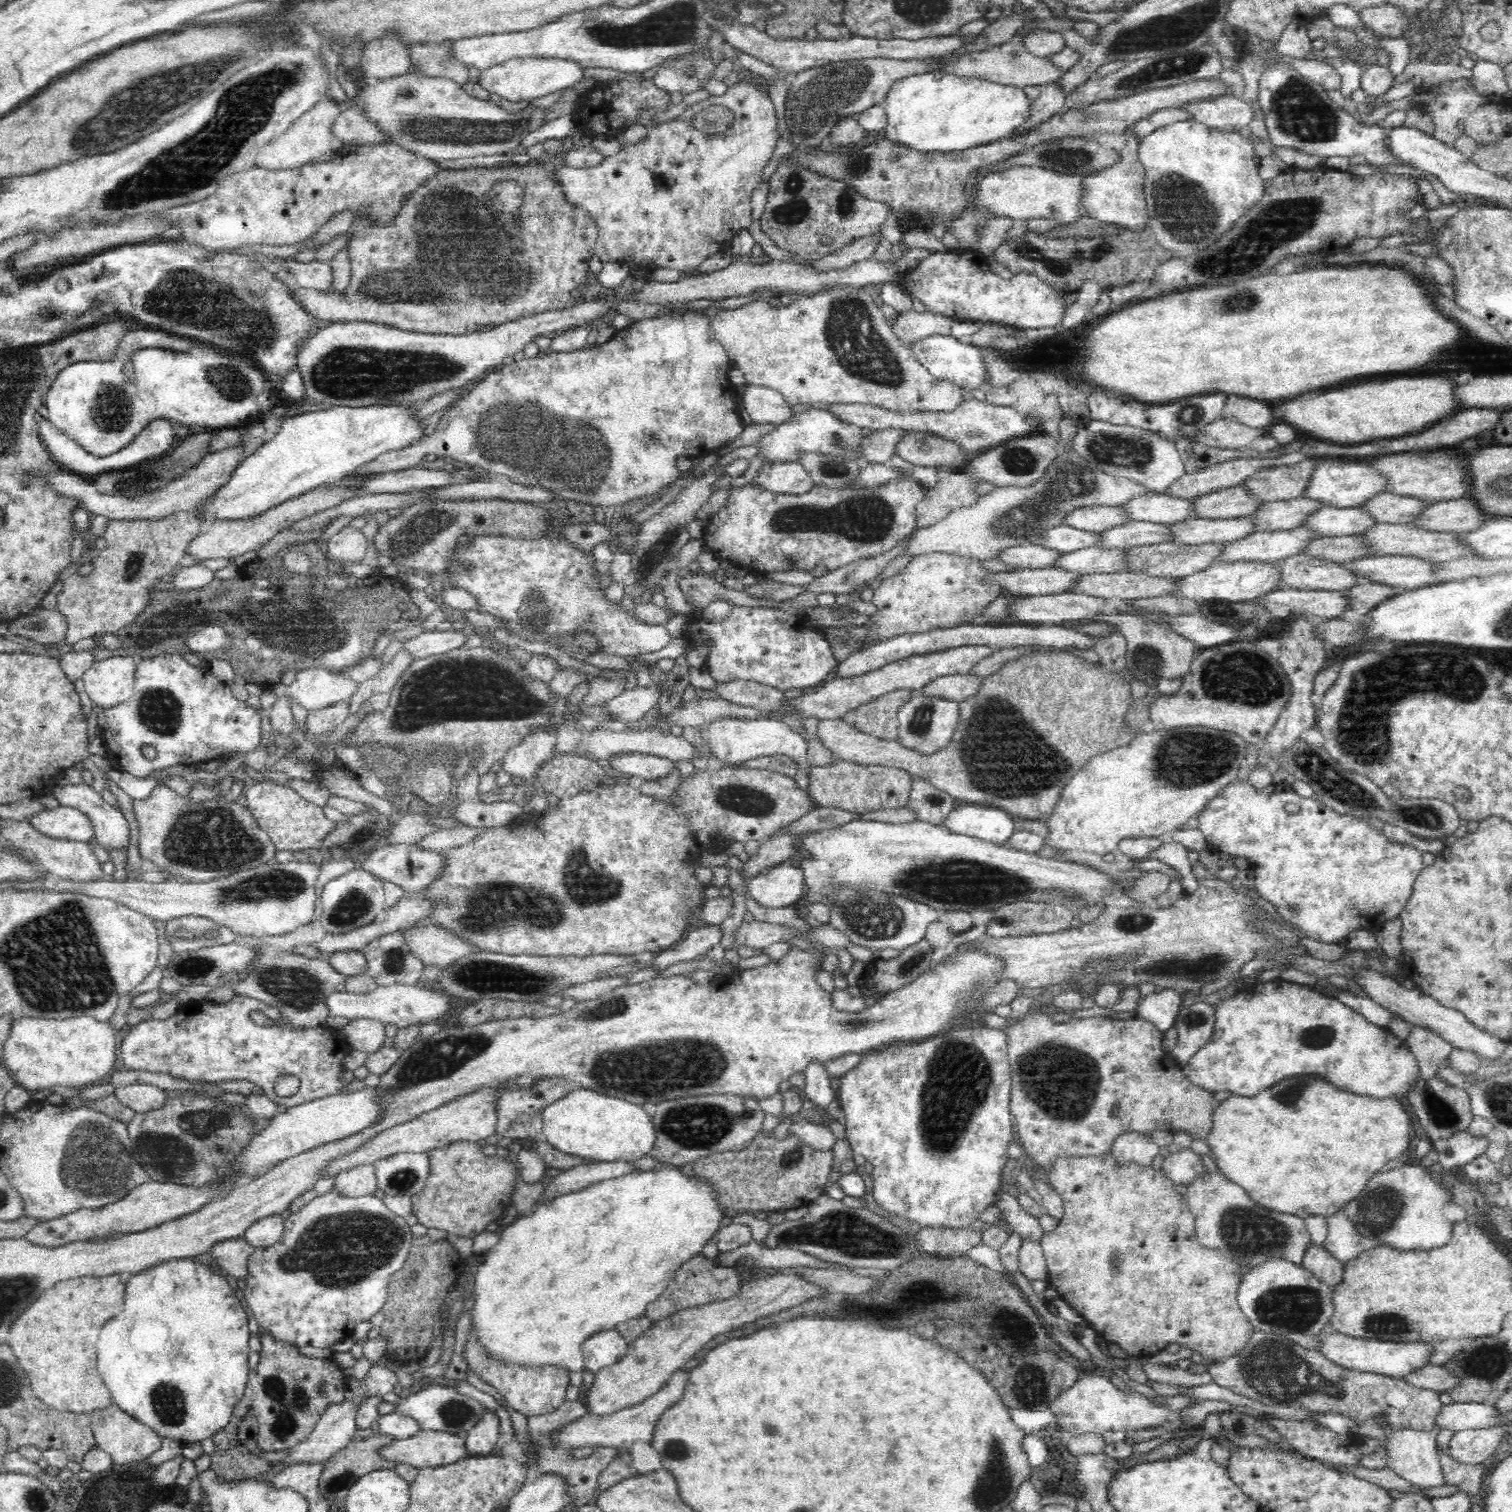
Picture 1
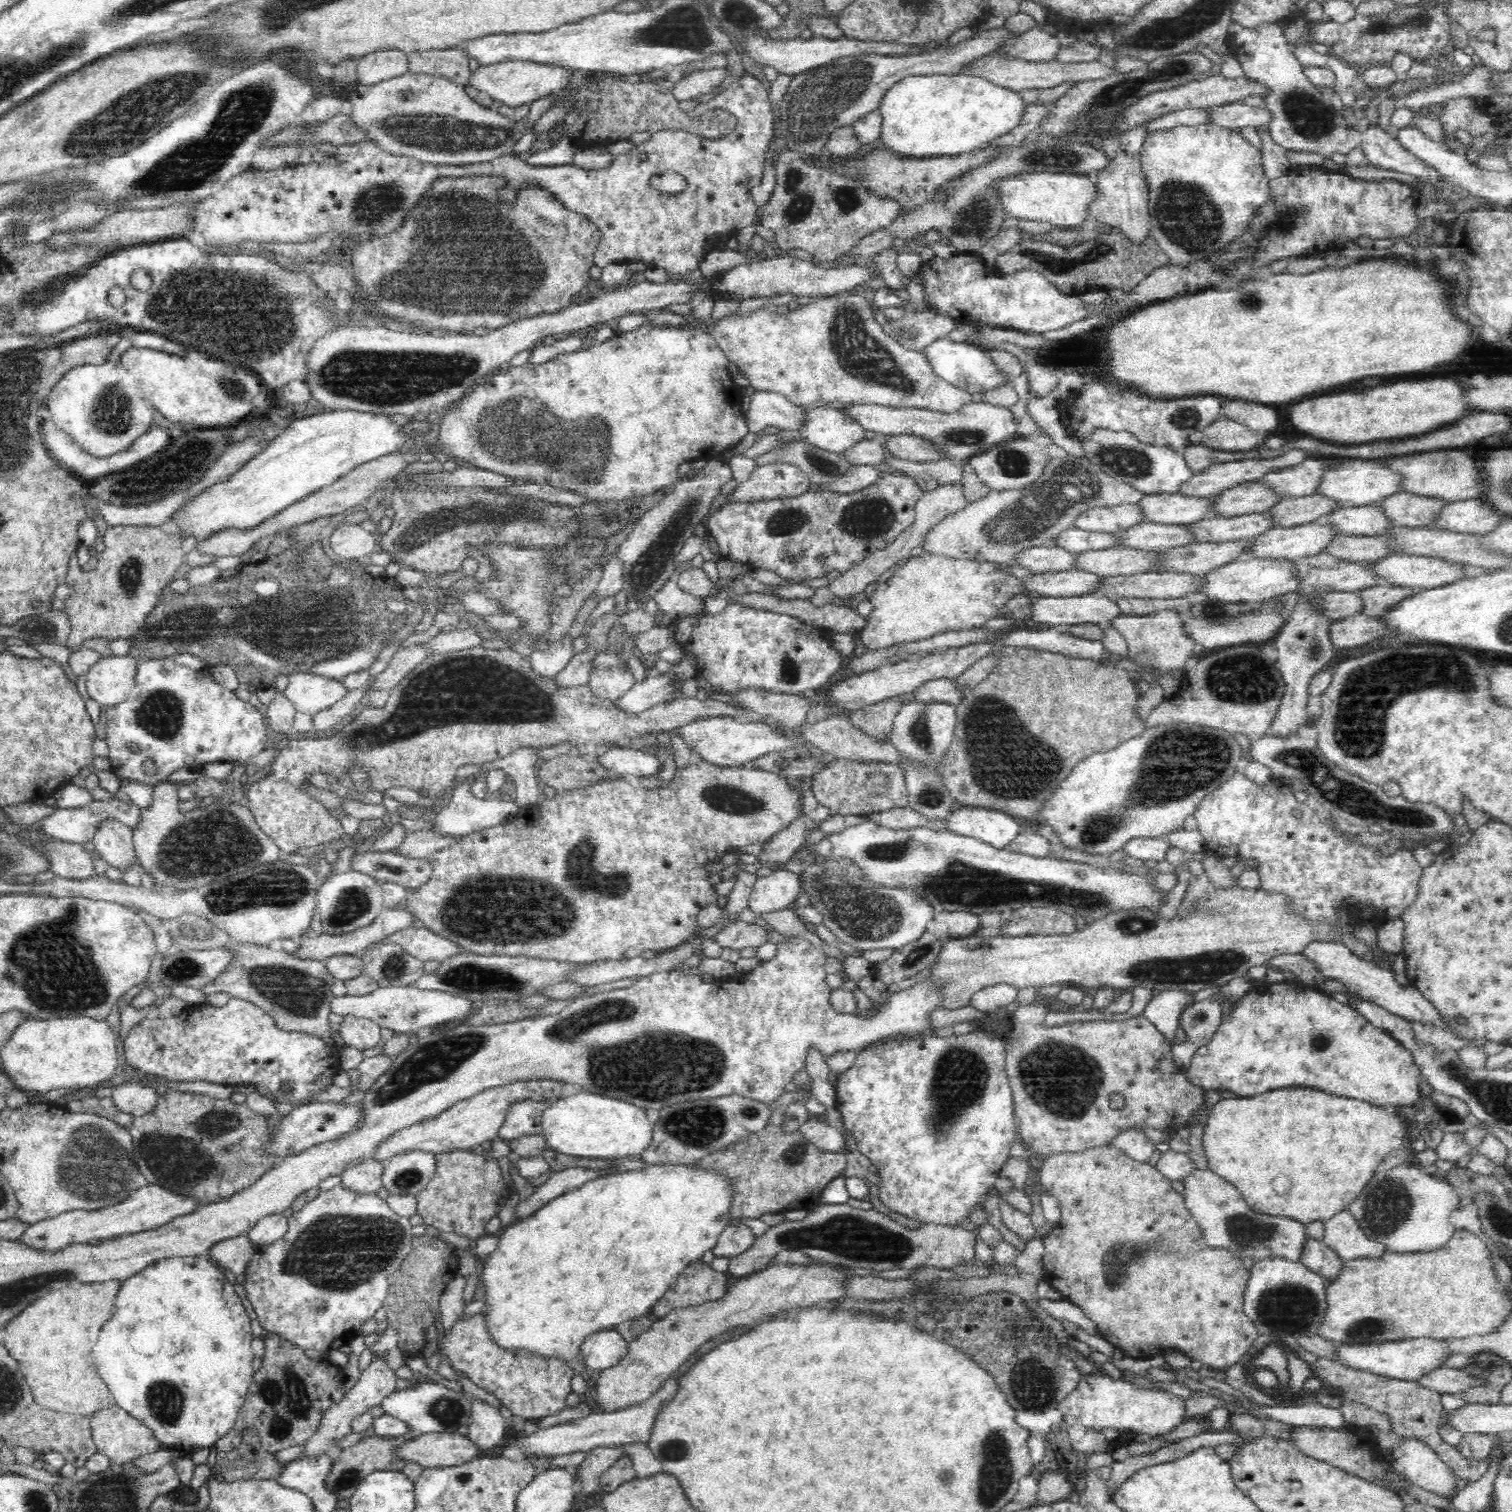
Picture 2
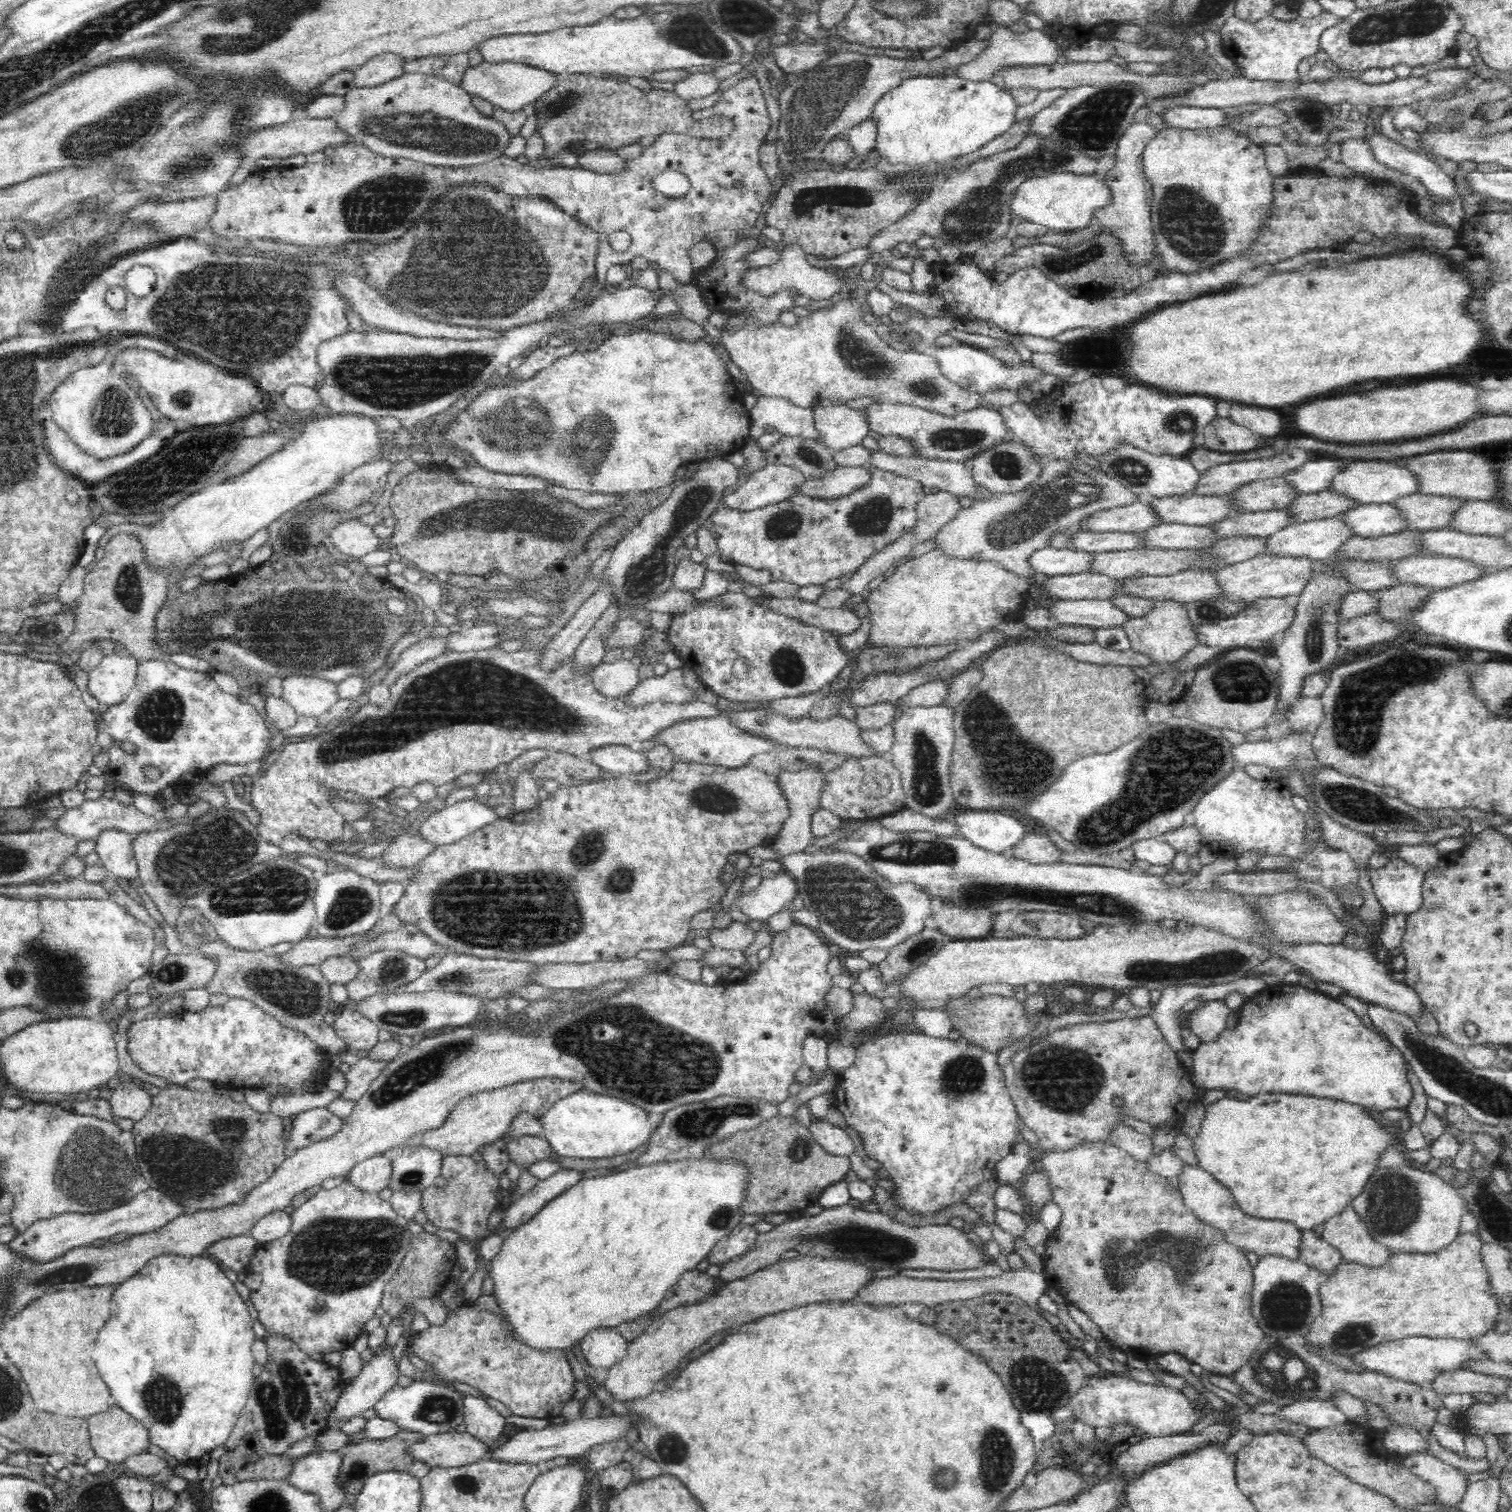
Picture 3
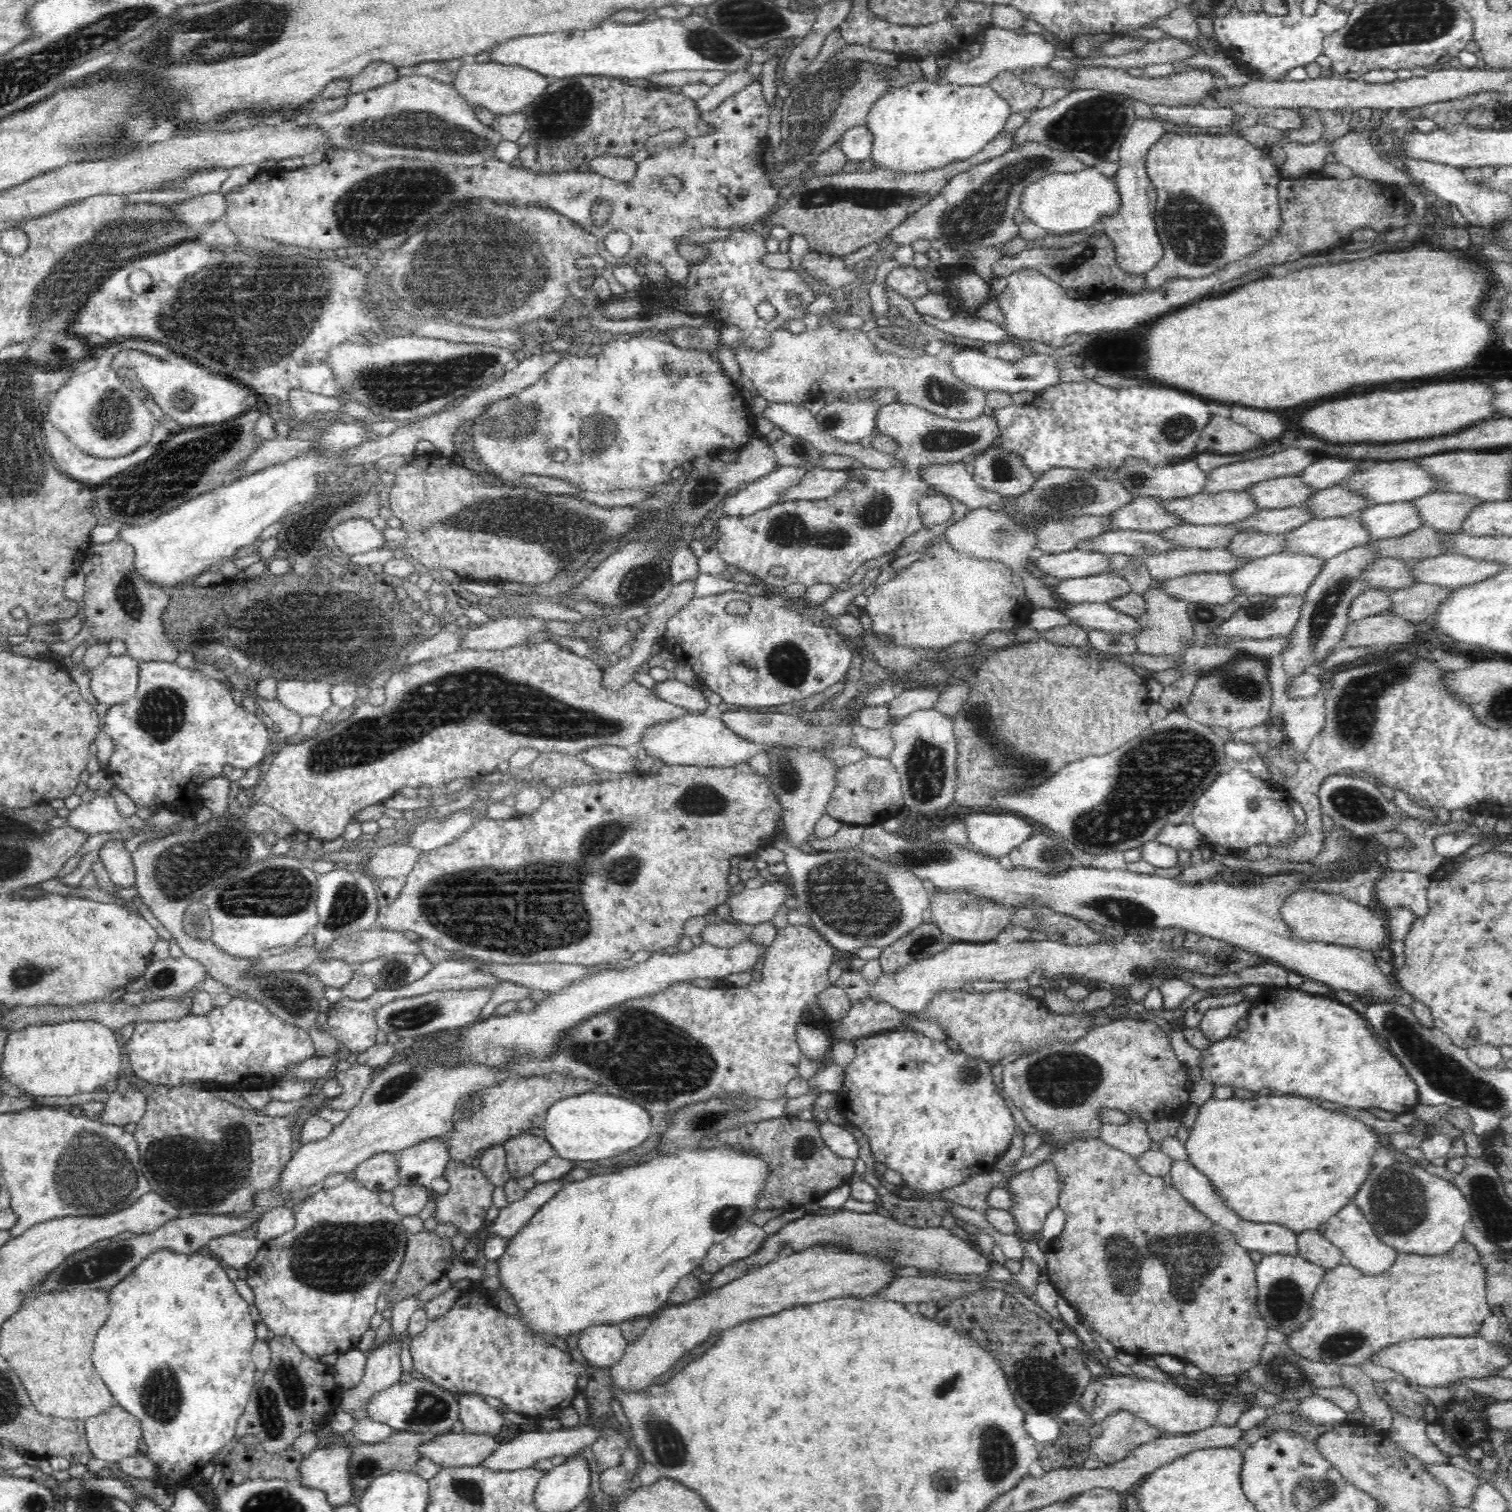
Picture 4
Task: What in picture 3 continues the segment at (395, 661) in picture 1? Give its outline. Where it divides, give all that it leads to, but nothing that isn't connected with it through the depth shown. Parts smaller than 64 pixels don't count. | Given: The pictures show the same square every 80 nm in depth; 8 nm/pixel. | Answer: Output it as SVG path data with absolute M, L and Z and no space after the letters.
M447 636L428 638L428 640L422 640L418 644L413 644L402 652L400 660L394 663L394 666L385 674L381 682L391 686L398 677L404 676L405 673L410 672L418 664L422 664L422 662L426 662L448 651L450 650L447 650Z

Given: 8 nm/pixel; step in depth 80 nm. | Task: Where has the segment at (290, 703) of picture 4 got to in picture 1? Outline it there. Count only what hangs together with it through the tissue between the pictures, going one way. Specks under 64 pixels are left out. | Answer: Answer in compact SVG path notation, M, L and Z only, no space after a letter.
M316 667L298 671L293 683L287 686L286 694L309 711L347 700L358 687L358 682L346 675L346 671L336 673Z

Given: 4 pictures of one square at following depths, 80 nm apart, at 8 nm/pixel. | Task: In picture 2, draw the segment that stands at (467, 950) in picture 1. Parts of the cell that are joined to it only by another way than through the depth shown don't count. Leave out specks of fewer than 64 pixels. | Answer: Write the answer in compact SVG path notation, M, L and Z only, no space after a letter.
M406 927L386 936L384 941L392 941L392 943L400 945L400 948L408 954L422 961L444 962L450 956L465 952L452 940L448 940L428 928Z

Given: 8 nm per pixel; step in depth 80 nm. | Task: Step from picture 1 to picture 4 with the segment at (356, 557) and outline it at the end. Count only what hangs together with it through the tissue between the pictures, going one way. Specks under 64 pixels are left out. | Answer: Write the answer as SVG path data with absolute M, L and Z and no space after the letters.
M350 519L338 526L331 532L338 548L345 556L360 554L382 548L386 539L382 532L369 519Z

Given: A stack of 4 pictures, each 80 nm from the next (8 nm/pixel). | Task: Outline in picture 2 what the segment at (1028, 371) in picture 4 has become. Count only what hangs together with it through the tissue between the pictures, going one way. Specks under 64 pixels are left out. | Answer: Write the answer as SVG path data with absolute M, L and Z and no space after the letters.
M948 338L934 340L924 347L922 353L930 360L932 368L935 369L938 376L942 377L942 380L947 380L965 392L984 394L984 390L988 390L988 388L994 389L1000 384L1006 384L1006 378L1004 378L1006 373L987 355L985 348L974 345L970 341L952 342Z

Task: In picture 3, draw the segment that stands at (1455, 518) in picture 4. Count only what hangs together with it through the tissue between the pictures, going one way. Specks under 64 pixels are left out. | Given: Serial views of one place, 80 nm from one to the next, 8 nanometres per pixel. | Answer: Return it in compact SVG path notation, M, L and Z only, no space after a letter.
M1416 492L1403 496L1393 504L1406 517L1408 529L1427 531L1450 527L1455 512L1468 500L1456 496L1434 496Z

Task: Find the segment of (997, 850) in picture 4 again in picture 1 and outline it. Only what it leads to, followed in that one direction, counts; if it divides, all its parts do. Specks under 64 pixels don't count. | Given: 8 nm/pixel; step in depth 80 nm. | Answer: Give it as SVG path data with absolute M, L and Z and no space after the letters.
M957 804L943 825L953 833L965 834L1002 845L1016 831L1016 818L1000 808Z

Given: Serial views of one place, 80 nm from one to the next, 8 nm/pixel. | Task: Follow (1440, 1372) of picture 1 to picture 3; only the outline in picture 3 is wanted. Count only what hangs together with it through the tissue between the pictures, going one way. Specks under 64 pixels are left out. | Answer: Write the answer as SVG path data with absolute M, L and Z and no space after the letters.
M1458 1369L1443 1372L1436 1376L1425 1388L1434 1389L1439 1395L1472 1394L1473 1392L1492 1393L1496 1398L1503 1398L1509 1385L1509 1379L1474 1372L1471 1369Z

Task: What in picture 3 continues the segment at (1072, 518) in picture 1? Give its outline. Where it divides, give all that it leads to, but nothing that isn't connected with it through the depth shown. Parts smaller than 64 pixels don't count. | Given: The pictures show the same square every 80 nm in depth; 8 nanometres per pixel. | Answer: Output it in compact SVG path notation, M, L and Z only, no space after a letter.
M1140 501L1095 512L1079 522L1088 532L1142 532L1162 523L1150 505Z

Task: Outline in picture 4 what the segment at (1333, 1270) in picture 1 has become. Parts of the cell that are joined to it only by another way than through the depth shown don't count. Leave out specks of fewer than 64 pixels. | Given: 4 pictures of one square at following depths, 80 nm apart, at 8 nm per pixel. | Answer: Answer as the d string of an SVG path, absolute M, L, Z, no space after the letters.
M1312 1230L1298 1233L1297 1240L1299 1255L1308 1262L1317 1264L1326 1270L1336 1268L1335 1266L1342 1262L1341 1251L1323 1236L1322 1231Z

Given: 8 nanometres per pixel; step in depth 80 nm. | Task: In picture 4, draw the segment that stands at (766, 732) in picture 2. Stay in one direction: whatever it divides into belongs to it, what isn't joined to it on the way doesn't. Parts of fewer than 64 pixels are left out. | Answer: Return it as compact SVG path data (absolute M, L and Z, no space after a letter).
M704 712L650 725L642 736L642 746L648 750L650 756L658 756L669 766L681 767L732 767L747 763L753 756L763 752L762 746L732 733L720 717L707 717Z

